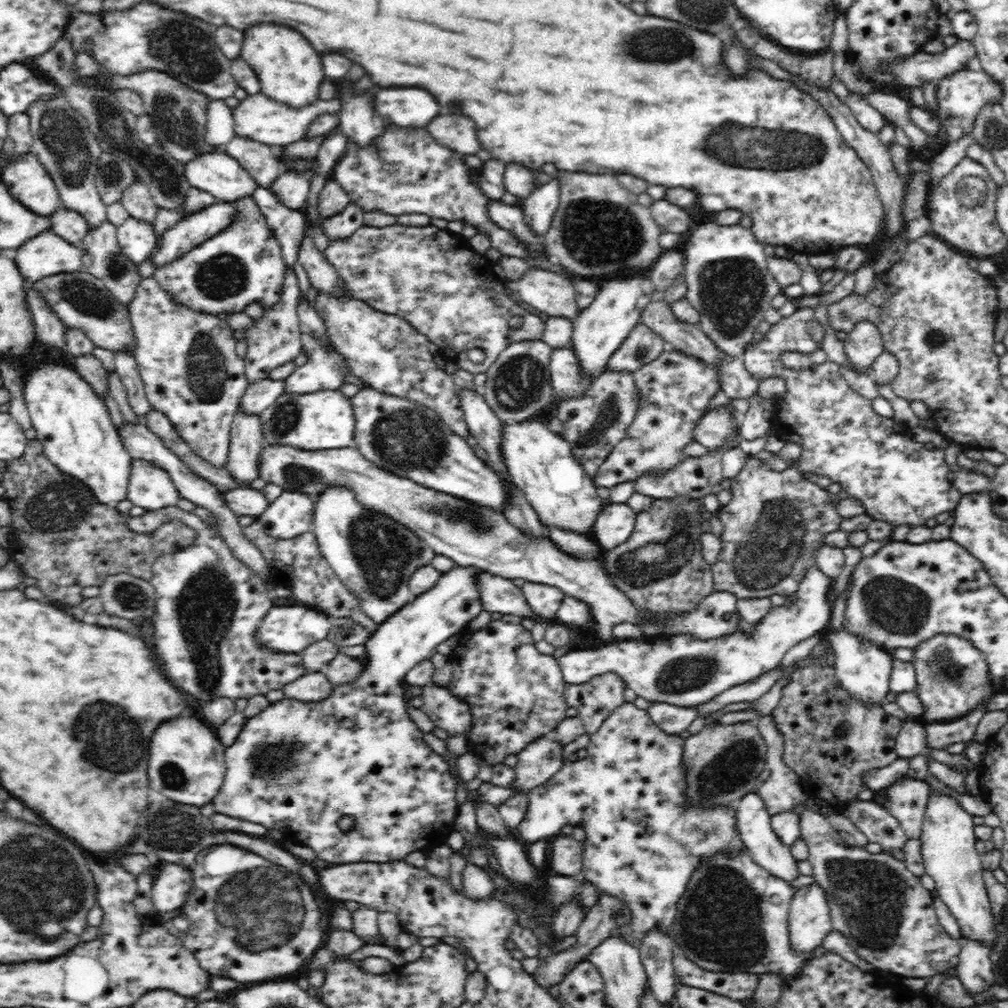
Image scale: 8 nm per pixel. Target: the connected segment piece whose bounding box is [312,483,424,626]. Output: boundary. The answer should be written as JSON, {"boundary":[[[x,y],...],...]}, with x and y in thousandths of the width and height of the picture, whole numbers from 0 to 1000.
{"boundary":[[[324,479],[320,484],[321,486],[313,492],[315,500],[311,507],[310,522],[316,545],[333,571],[346,585],[355,589],[355,593],[359,593],[358,604],[363,605],[363,611],[374,621],[380,619],[393,605],[412,594],[413,590],[406,584],[405,575],[419,560],[417,545],[421,538],[399,519],[387,515],[386,511],[379,511],[379,508],[367,507],[367,504],[359,502],[345,482],[339,479]]]}

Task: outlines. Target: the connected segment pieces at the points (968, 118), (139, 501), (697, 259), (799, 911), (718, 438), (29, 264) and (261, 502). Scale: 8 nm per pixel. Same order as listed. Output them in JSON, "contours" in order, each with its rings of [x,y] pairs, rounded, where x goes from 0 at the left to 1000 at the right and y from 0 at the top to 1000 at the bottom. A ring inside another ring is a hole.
{"contours":[[[[948,69],[946,74],[940,74],[938,78],[931,81],[930,103],[932,105],[929,111],[935,125],[935,137],[937,143],[944,144],[946,139],[964,132],[966,129],[966,117],[970,117],[970,109],[980,101],[992,104],[992,98],[995,97],[995,89],[992,89],[992,83],[984,80],[980,73],[974,69]]],[[[132,455],[126,495],[147,507],[175,503],[180,492],[163,465],[143,455]]],[[[702,220],[692,224],[675,247],[679,251],[677,273],[683,283],[683,300],[686,300],[692,312],[696,312],[696,318],[693,320],[695,328],[699,329],[717,350],[724,354],[736,353],[740,342],[752,327],[753,319],[758,317],[758,310],[765,306],[766,298],[777,291],[777,284],[762,268],[758,244],[748,236],[747,230],[734,222],[713,223]]],[[[811,875],[793,880],[784,895],[783,928],[786,938],[801,946],[808,944],[826,924],[822,892]]],[[[710,404],[692,417],[692,421],[688,425],[688,437],[703,446],[712,446],[720,440],[722,433],[728,431],[728,425],[733,420],[733,414],[728,416],[720,404]]],[[[51,227],[19,244],[14,260],[25,280],[30,281],[55,272],[77,270],[82,261],[79,244],[65,240]]],[[[236,483],[222,488],[224,503],[234,510],[234,513],[247,512],[256,515],[267,502],[259,487],[250,483]]]]}

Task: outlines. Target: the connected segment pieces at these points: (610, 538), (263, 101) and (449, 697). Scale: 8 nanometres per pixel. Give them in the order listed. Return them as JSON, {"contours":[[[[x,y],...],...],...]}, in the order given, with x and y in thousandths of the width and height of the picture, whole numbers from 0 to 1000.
{"contours":[[[[605,500],[599,503],[586,529],[599,547],[619,540],[630,526],[632,510],[622,500]]],[[[255,92],[254,94],[246,94],[245,97],[237,100],[237,104],[230,108],[232,118],[233,135],[243,135],[248,139],[255,139],[267,145],[278,145],[279,147],[291,141],[296,141],[303,137],[303,131],[306,129],[307,123],[317,113],[327,112],[327,114],[335,114],[340,108],[340,100],[335,97],[329,99],[319,99],[315,97],[313,101],[300,105],[300,107],[284,105],[275,99]]],[[[430,680],[428,682],[419,681],[419,706],[427,711],[433,722],[442,724],[445,730],[463,730],[466,726],[466,699],[456,695],[452,689],[447,688],[444,681]]]]}

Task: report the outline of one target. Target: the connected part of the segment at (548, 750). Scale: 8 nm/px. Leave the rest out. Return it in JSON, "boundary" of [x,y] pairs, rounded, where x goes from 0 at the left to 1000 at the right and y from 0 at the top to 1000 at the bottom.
{"boundary":[[[546,729],[530,733],[514,746],[514,756],[509,762],[513,766],[509,782],[525,785],[548,773],[559,761],[557,740]]]}

